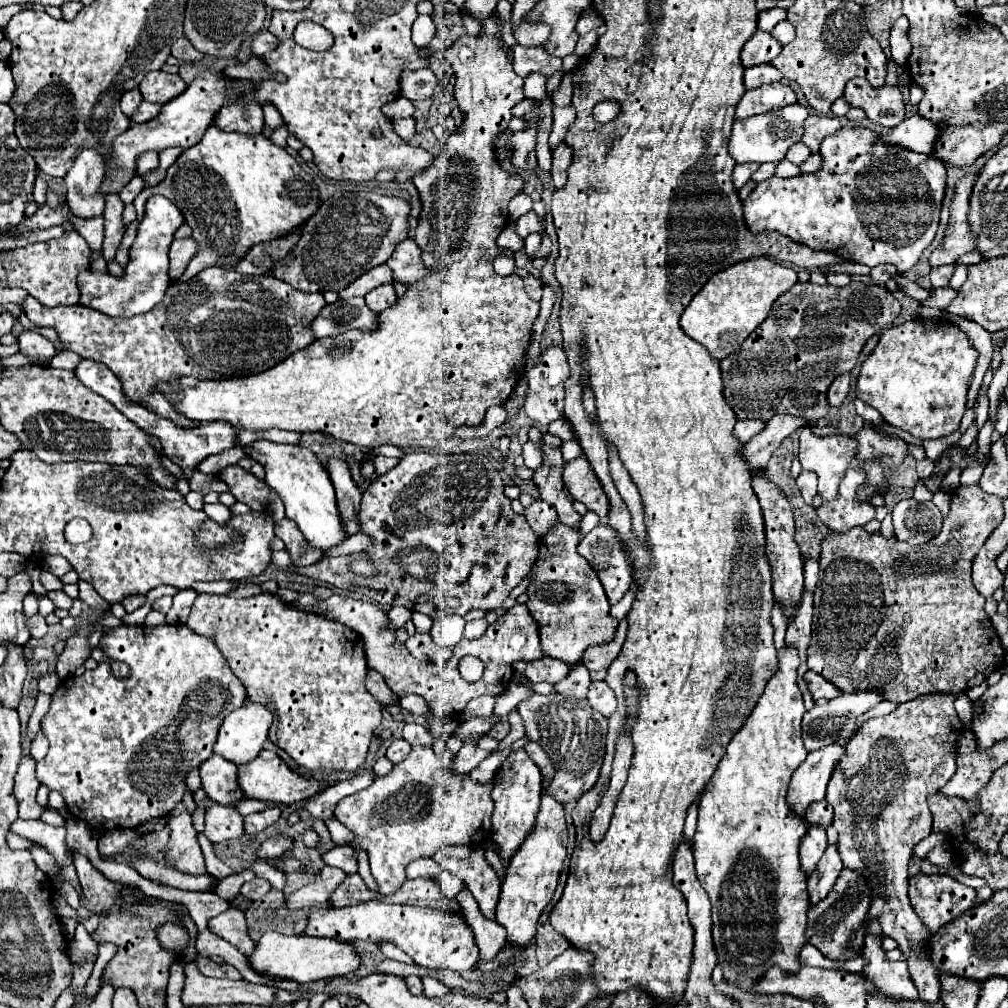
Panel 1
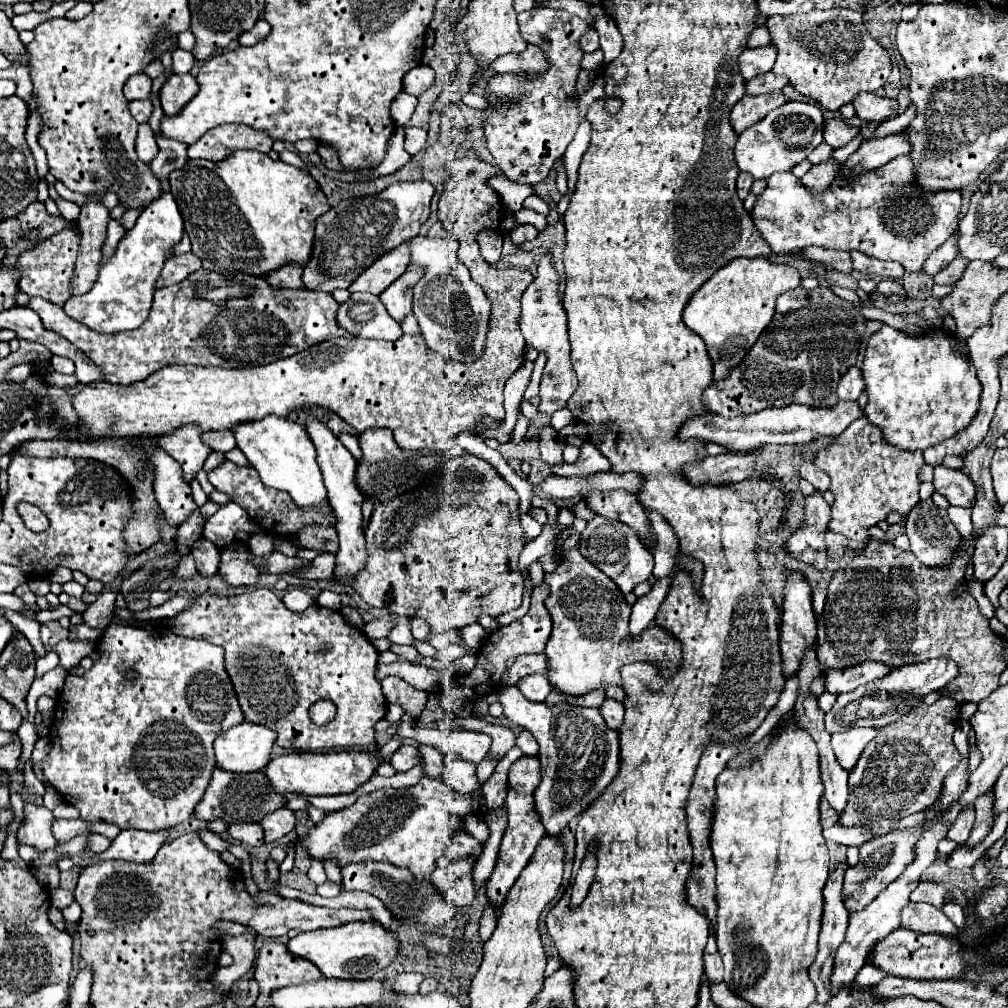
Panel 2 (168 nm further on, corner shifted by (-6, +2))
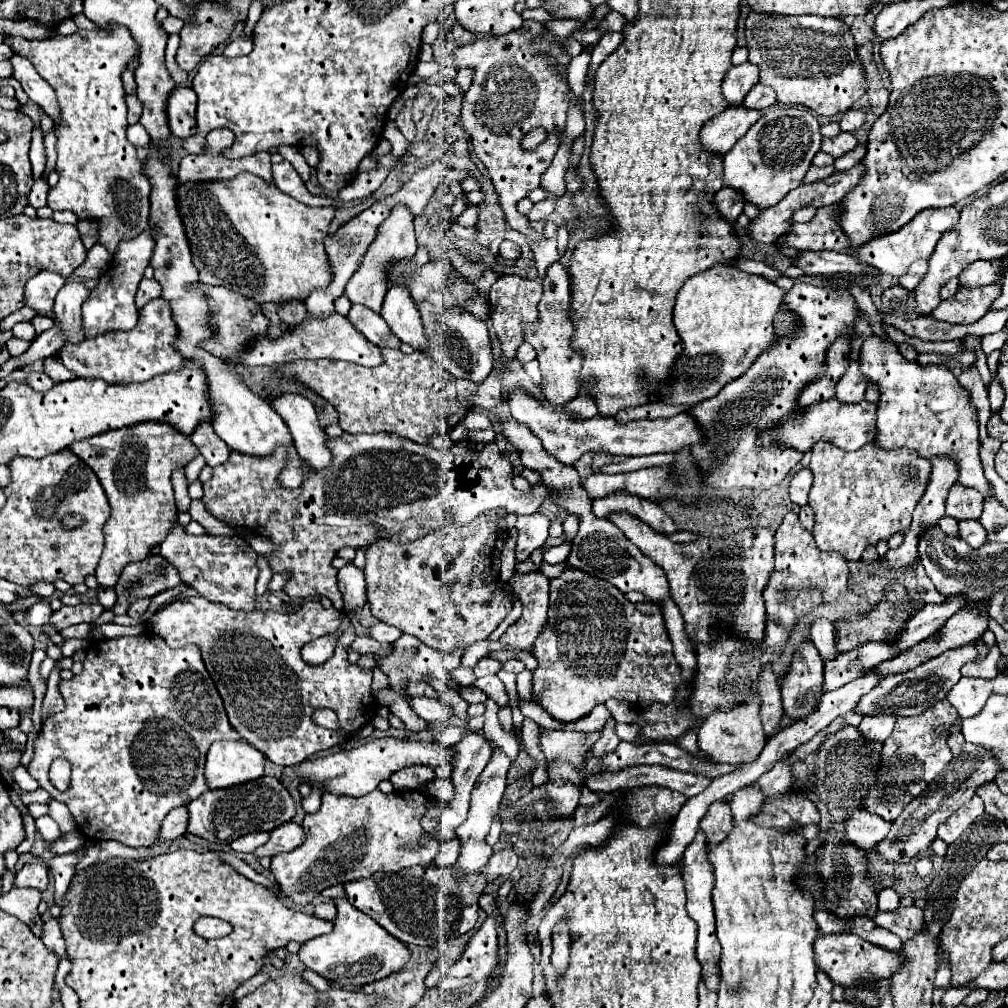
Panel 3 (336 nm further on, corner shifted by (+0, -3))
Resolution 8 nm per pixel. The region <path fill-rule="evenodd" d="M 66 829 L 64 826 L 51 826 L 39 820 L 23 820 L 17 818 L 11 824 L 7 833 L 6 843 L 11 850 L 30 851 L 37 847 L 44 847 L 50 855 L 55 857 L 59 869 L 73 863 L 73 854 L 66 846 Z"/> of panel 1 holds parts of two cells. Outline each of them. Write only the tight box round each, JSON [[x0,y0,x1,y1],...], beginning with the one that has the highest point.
[[10,817,73,869],[6,832,42,851]]

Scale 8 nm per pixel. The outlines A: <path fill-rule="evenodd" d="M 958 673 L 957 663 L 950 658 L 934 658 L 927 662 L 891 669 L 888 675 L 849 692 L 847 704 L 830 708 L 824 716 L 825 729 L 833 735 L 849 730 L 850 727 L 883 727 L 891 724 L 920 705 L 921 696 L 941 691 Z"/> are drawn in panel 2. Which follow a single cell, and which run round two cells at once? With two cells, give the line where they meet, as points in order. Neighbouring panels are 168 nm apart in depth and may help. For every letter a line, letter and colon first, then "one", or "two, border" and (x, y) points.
A: one

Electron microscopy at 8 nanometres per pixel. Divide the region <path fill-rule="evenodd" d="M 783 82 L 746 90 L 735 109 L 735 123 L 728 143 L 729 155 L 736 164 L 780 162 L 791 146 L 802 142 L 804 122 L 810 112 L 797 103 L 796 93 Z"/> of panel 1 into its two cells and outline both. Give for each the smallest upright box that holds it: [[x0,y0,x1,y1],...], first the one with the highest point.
[[735,82,797,120],[728,104,810,164]]

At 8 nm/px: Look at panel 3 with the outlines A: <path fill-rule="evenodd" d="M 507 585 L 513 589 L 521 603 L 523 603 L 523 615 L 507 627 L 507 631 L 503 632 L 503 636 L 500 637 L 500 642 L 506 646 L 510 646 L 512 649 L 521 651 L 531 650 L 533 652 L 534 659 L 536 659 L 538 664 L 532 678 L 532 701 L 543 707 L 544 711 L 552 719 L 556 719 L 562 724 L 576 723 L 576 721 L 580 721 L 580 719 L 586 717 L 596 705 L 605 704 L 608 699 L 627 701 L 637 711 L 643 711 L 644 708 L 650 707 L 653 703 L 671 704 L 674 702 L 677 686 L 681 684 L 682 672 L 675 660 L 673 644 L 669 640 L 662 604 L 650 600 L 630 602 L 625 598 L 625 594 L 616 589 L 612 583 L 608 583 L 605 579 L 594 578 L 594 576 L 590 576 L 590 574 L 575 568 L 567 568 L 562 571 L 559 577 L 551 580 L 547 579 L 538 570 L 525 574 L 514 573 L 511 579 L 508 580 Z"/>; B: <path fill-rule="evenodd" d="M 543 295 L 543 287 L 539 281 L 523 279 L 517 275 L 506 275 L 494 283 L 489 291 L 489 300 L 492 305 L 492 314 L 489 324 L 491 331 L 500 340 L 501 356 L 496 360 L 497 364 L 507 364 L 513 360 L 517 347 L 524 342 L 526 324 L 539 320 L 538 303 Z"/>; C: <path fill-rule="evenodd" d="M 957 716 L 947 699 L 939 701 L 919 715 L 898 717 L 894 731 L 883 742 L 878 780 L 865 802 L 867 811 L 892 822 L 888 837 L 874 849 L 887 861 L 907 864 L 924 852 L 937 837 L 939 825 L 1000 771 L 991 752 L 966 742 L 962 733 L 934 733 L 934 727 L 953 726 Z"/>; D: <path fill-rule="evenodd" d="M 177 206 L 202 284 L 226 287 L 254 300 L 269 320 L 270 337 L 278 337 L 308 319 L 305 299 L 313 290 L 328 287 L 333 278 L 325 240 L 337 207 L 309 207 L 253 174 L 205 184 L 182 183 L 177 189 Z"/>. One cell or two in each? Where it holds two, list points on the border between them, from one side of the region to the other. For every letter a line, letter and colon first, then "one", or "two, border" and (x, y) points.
A: two, border (550, 580), (547, 620), (538, 633), (531, 650)
B: one
C: two, border (948, 734), (946, 736), (946, 743), (951, 754), (950, 761), (891, 821)
D: two, border (303, 302), (290, 300), (281, 305), (274, 302), (265, 302), (262, 307)

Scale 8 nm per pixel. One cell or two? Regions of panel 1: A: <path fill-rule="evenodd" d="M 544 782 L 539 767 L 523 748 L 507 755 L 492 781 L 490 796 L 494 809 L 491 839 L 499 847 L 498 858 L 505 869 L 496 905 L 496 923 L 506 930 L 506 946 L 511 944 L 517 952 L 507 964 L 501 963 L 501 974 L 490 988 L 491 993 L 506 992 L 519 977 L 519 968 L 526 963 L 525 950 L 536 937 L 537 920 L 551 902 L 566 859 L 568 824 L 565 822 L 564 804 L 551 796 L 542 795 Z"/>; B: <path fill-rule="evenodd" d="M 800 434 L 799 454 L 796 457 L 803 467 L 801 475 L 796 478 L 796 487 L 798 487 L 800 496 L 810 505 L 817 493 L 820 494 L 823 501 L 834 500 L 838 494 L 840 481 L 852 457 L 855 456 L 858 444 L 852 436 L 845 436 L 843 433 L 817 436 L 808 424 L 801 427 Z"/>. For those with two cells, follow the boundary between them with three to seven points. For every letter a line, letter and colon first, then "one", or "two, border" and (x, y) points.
A: two, border (542, 795), (534, 825), (505, 869)
B: two, border (803, 471), (810, 470), (814, 473), (817, 479), (818, 492)

